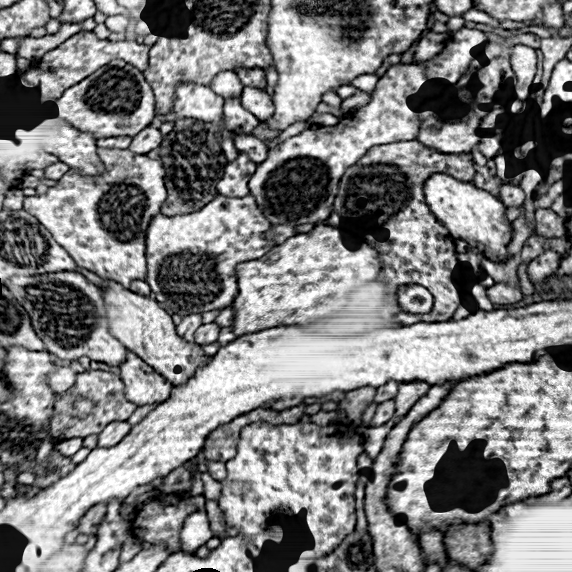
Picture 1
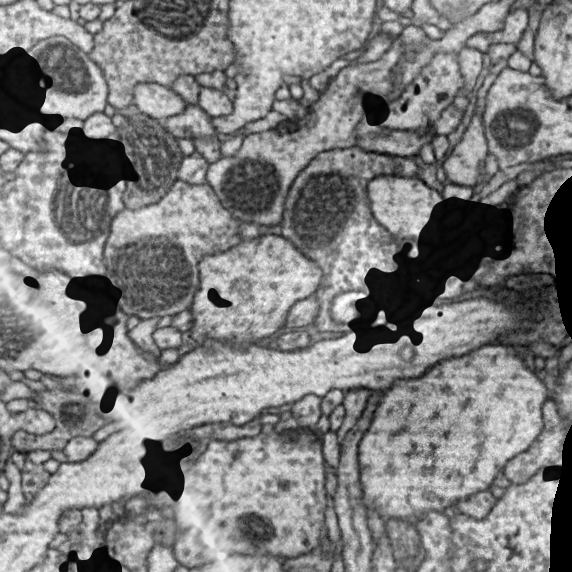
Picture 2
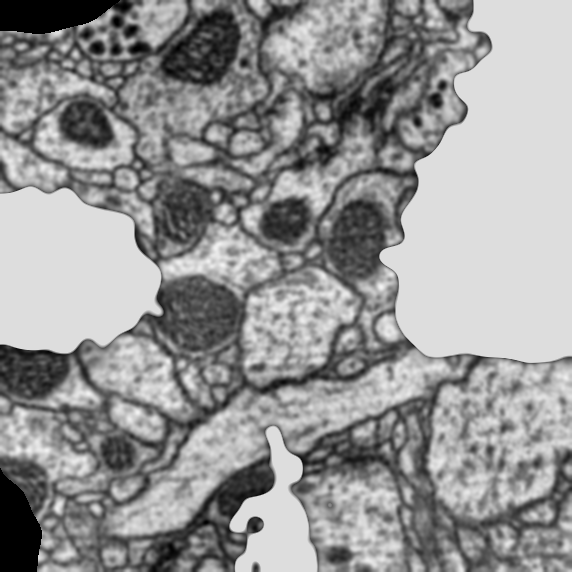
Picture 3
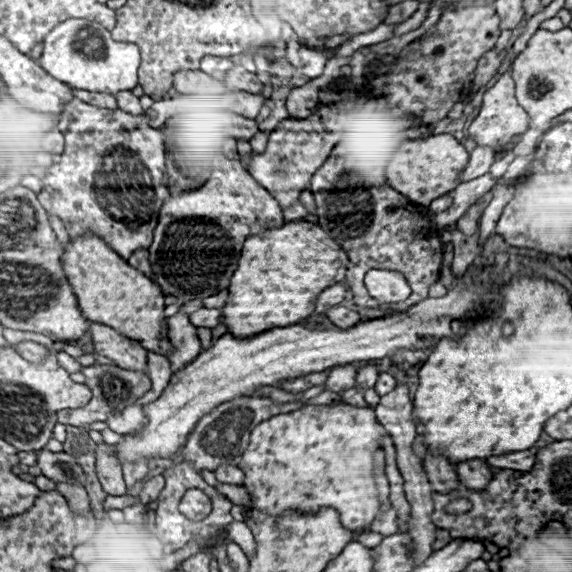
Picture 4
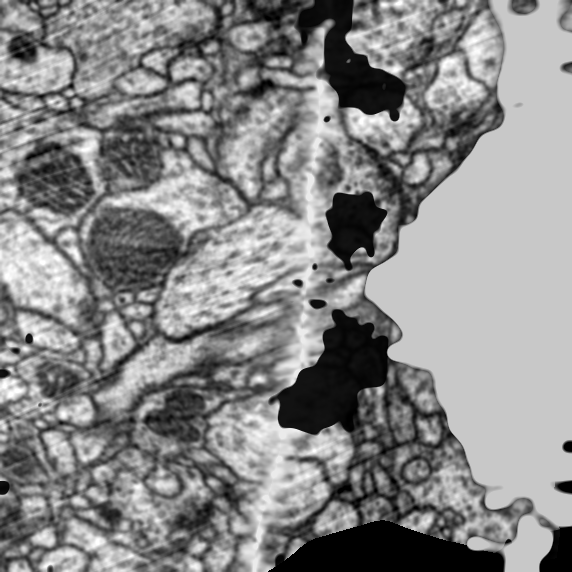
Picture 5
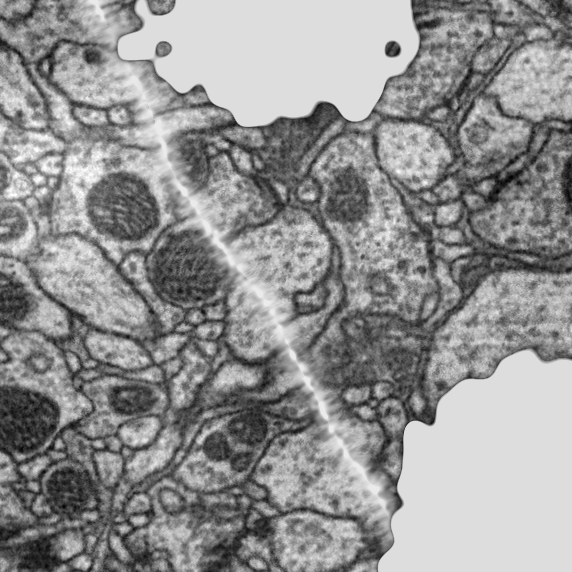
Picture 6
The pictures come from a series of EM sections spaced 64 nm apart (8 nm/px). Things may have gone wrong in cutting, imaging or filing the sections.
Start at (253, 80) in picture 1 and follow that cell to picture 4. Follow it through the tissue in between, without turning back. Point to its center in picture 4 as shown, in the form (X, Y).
(244, 60)

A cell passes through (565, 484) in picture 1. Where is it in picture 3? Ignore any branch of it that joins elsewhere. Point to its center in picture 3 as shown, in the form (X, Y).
(546, 513)

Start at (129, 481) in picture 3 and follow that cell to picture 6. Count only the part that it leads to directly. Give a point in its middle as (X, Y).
(140, 433)

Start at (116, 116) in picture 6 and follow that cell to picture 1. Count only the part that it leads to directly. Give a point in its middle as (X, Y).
(148, 140)

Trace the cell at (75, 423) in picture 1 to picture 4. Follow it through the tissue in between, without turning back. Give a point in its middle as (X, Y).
(112, 388)

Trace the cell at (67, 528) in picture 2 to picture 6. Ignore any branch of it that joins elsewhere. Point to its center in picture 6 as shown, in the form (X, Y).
(110, 465)

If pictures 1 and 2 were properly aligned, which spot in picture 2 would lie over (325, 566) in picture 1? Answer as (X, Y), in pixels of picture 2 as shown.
(295, 563)

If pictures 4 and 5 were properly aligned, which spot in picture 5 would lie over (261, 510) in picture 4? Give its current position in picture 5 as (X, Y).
(241, 484)

